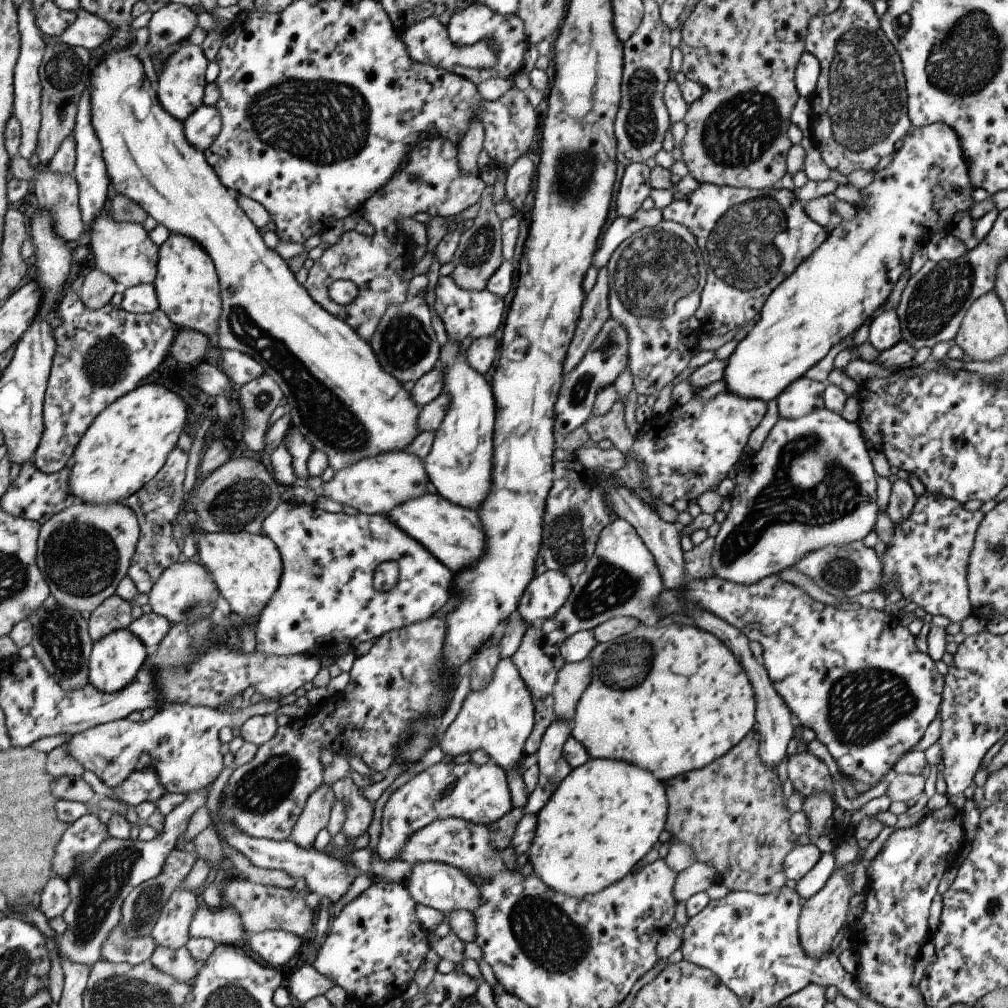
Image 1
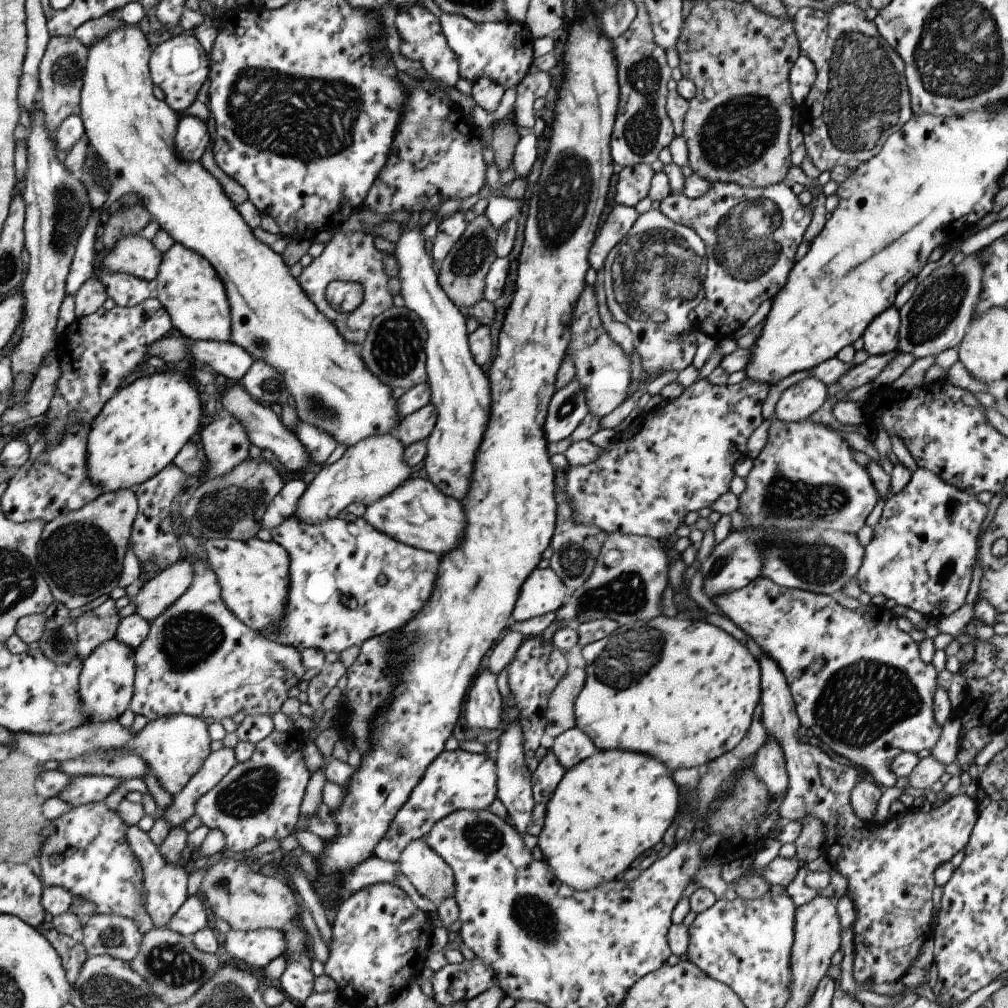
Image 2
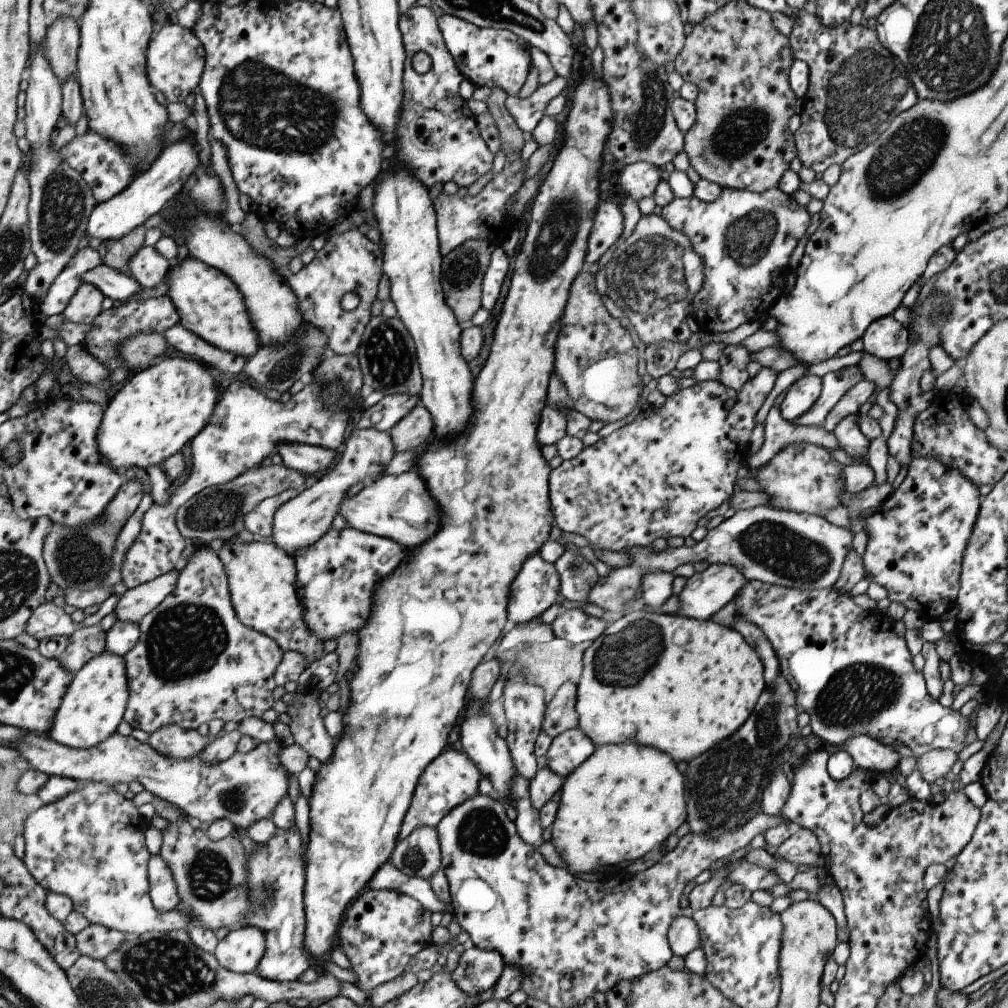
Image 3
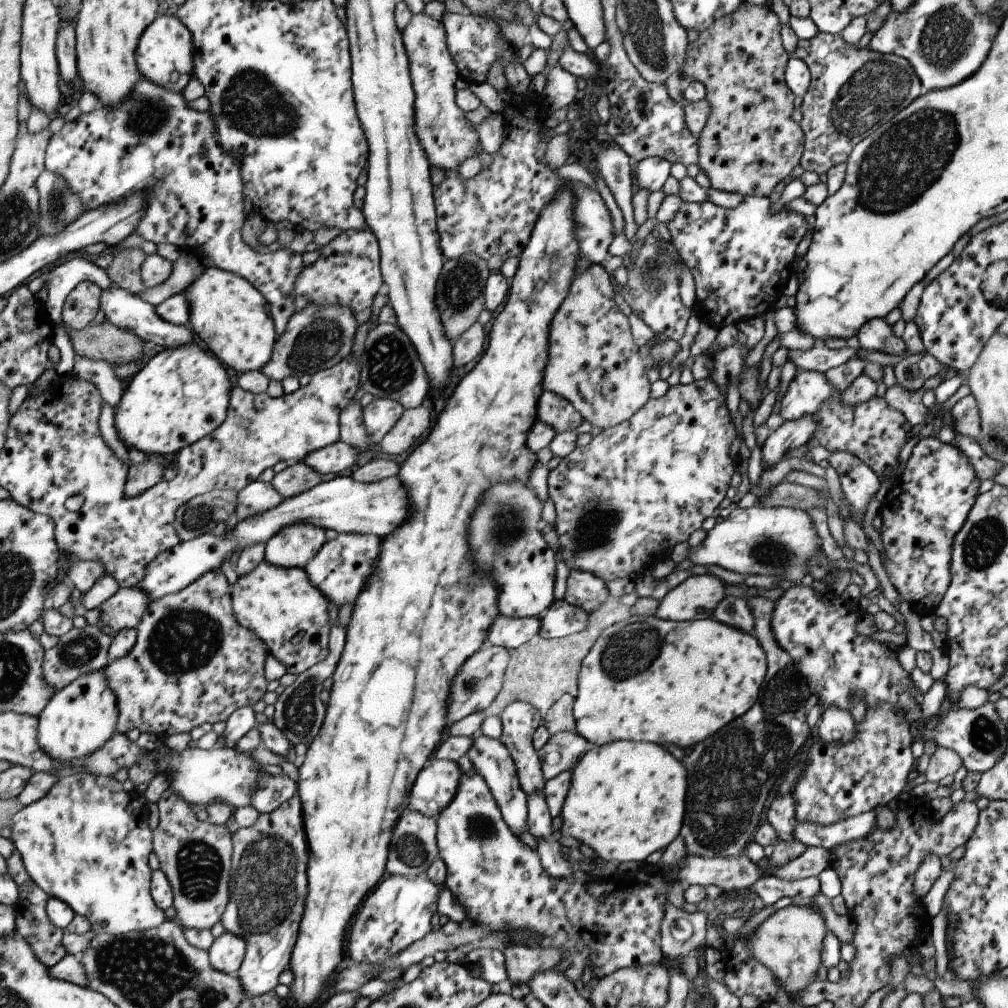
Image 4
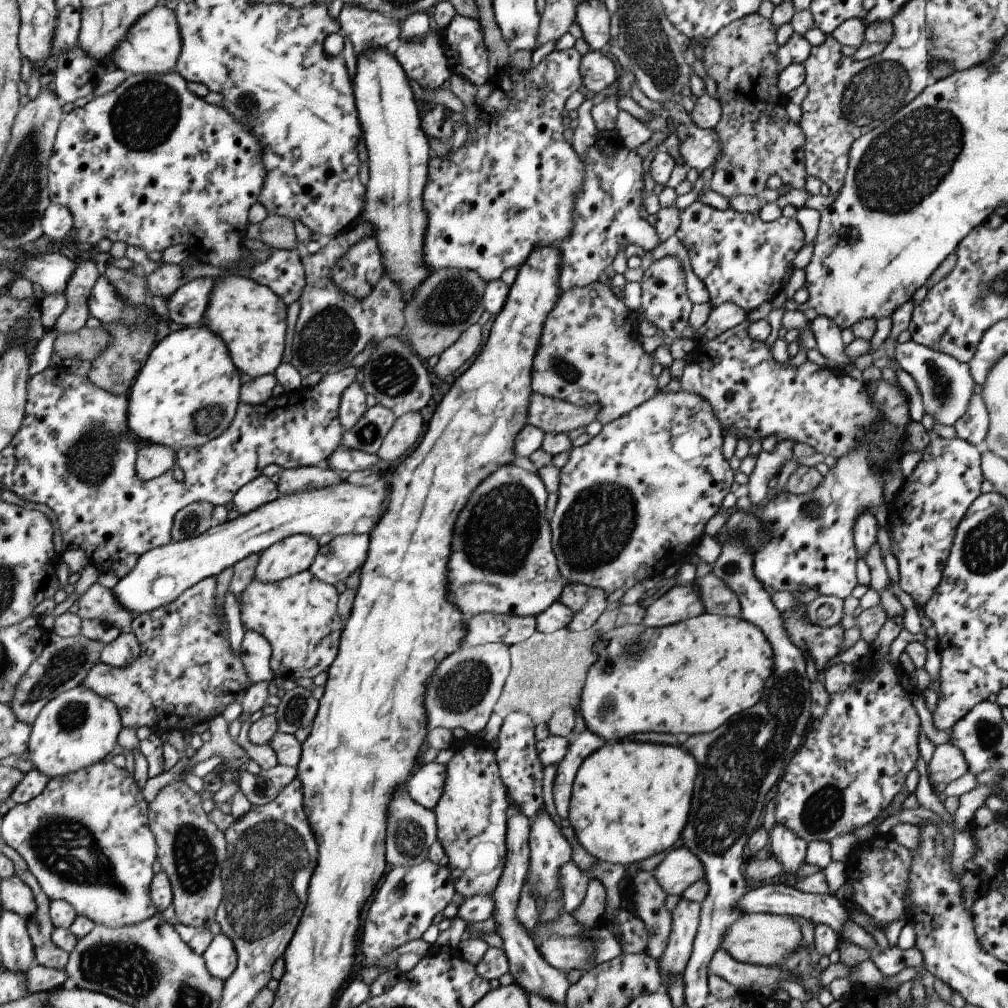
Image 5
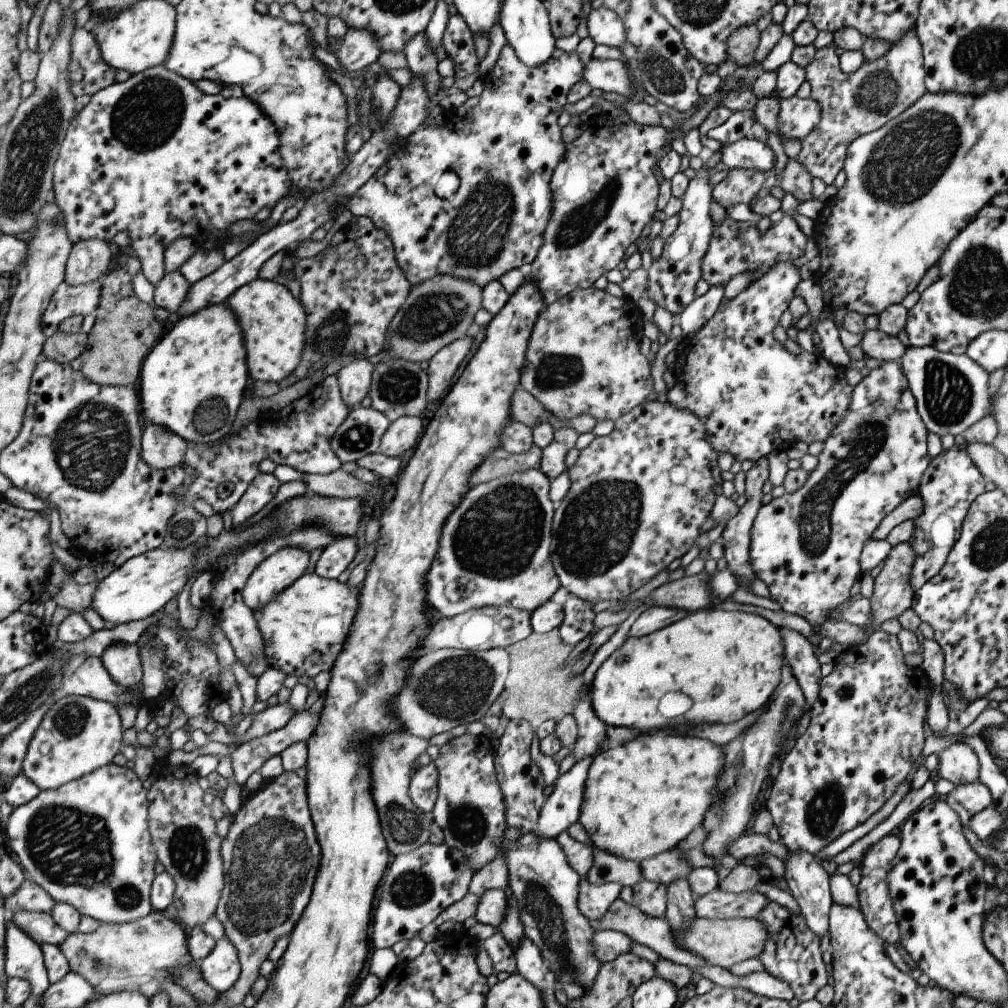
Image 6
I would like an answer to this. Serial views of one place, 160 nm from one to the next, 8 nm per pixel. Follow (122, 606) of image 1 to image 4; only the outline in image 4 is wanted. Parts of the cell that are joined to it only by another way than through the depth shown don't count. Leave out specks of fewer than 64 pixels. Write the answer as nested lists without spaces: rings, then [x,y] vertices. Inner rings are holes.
[[[87,625],[82,629],[73,628],[59,639],[56,646],[47,650],[43,662],[43,676],[47,684],[53,688],[53,694],[61,692],[83,674],[104,670],[107,664],[112,662],[109,658],[111,640],[111,634],[105,634],[99,626]]]

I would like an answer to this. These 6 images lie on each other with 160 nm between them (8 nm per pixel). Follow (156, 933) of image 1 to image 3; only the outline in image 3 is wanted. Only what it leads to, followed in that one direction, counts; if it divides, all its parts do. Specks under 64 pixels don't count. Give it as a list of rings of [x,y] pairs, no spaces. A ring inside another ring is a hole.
[[[158,855],[150,856],[148,864],[148,876],[150,882],[150,899],[153,906],[162,913],[174,911],[179,904],[179,896],[173,882],[173,876],[169,868],[165,866]]]

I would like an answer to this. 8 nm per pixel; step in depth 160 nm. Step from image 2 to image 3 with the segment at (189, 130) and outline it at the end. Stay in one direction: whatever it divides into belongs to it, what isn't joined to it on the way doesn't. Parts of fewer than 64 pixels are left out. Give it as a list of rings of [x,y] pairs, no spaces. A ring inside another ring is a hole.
[[[189,140],[169,144],[158,155],[159,158],[139,173],[122,193],[115,194],[110,201],[98,204],[87,224],[87,238],[98,238],[108,243],[125,236],[133,228],[141,226],[150,216],[160,214],[165,202],[169,202],[170,198],[175,197],[176,193],[181,190],[185,178],[189,178],[193,174],[195,166],[198,164],[197,150],[196,145],[192,145]]]

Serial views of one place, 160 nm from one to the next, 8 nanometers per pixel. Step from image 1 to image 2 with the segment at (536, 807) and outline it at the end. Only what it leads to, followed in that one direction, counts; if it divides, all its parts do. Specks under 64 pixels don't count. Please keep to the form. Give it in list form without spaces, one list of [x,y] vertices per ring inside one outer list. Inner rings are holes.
[[[547,749],[547,754],[537,764],[537,768],[530,773],[533,801],[546,805],[561,781],[566,770],[555,760],[553,752]]]

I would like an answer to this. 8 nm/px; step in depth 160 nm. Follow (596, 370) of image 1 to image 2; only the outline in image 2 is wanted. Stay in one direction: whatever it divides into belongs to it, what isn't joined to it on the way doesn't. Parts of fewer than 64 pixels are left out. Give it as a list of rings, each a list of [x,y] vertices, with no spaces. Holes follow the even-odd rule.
[[[573,379],[561,390],[556,390],[548,403],[543,422],[546,444],[569,437],[588,416],[585,390]]]

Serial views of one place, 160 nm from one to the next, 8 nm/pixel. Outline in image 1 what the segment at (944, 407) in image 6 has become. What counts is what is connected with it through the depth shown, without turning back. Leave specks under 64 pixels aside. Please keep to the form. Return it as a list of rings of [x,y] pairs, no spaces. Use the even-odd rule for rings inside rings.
[[[884,310],[868,320],[867,340],[879,352],[891,348],[896,342],[902,340],[900,326],[894,310]]]

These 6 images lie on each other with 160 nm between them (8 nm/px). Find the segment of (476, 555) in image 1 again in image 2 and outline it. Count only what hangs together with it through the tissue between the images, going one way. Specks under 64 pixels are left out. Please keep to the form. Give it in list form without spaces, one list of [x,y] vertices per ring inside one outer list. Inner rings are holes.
[[[413,475],[403,480],[399,486],[395,486],[387,496],[367,504],[361,518],[371,528],[389,538],[437,556],[443,556],[457,546],[459,538],[463,538],[465,522],[465,514],[459,502],[443,496],[429,480]]]

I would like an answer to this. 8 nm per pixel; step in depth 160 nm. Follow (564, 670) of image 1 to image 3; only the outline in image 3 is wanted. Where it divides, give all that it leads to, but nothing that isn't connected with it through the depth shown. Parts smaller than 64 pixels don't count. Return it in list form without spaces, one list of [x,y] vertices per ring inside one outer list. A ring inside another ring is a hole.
[[[565,682],[547,702],[541,724],[542,731],[551,736],[578,727],[577,714],[575,713],[576,684]]]

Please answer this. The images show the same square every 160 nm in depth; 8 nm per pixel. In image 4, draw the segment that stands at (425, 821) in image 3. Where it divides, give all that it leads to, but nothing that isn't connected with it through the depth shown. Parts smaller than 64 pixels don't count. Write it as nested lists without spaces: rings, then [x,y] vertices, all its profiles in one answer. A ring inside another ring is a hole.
[[[430,758],[412,785],[407,809],[436,818],[454,798],[459,776],[460,769],[455,761]]]

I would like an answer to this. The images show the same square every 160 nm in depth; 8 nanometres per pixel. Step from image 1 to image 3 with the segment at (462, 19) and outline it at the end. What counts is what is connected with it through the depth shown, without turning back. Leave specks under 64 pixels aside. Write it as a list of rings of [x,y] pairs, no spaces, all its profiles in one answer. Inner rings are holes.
[[[449,14],[439,16],[436,24],[443,45],[465,80],[474,87],[501,88],[506,96],[517,96],[531,68],[530,47],[525,40],[513,32],[477,27]]]

